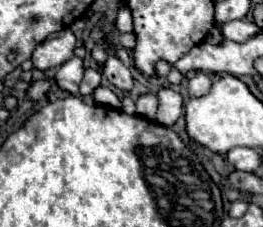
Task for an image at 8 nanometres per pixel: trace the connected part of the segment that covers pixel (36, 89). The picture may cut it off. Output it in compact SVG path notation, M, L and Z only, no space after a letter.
M43 77L43 79L39 79L39 81L35 81L33 85L31 85L31 89L29 89L29 97L33 99L33 101L37 101L37 99L41 99L41 97L45 97L45 93L49 91L49 81Z

